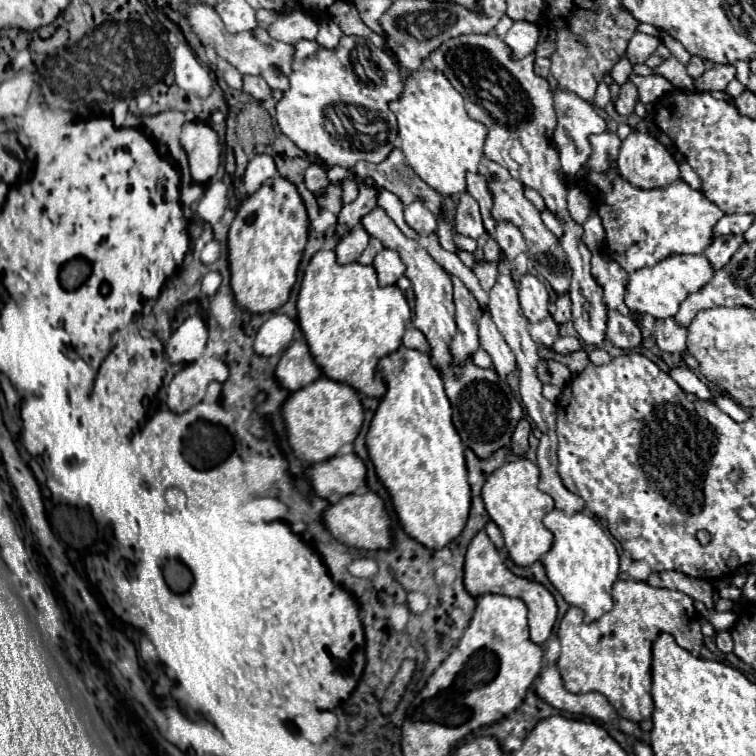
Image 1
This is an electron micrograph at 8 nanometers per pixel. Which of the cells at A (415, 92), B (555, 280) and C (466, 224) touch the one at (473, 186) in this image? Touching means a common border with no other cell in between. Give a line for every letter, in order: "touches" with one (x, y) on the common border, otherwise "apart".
A: touches (465, 178)
B: touches (491, 193)
C: touches (479, 210)

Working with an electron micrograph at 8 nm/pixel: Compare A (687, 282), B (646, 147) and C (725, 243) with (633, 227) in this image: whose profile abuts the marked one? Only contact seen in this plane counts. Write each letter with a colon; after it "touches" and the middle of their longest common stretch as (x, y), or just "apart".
A: touches (666, 257)
B: touches (646, 189)
C: touches (708, 245)

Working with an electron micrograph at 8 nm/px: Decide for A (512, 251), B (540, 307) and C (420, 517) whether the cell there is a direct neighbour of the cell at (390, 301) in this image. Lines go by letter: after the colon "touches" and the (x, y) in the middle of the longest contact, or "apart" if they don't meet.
A: apart
B: apart
C: touches (385, 356)

